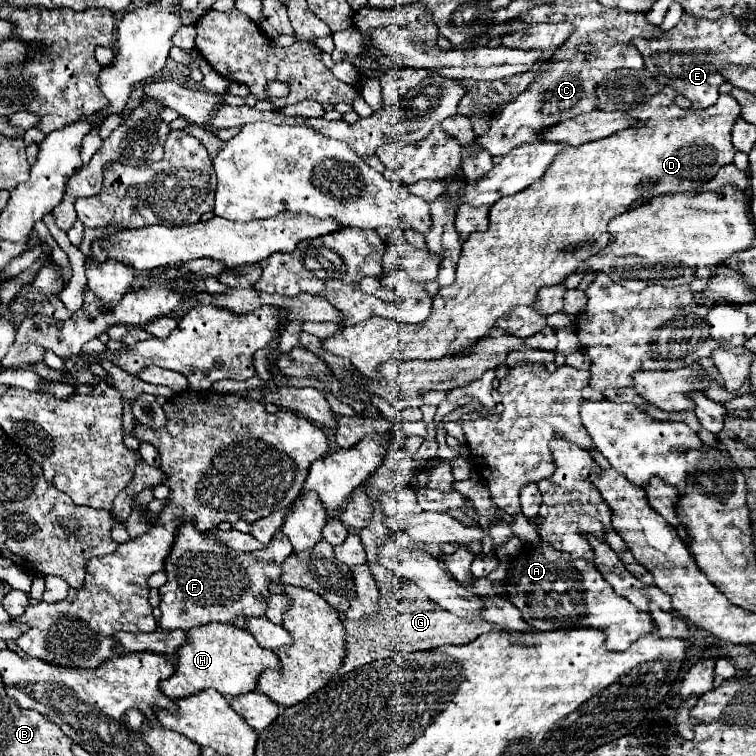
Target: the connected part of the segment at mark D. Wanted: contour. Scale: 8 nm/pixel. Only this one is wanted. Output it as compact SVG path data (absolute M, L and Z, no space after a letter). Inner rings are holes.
M664 86L656 96L638 104L638 108L628 110L628 118L636 118L636 124L620 130L598 142L586 142L582 146L568 148L552 166L548 166L540 182L520 190L520 194L504 196L500 202L490 206L490 228L482 234L470 234L462 242L462 254L456 268L456 282L452 286L440 288L432 300L432 314L420 324L402 324L398 320L368 318L356 326L344 326L334 338L324 340L324 348L332 354L348 358L356 370L368 378L378 380L378 366L392 358L398 360L436 360L450 352L462 352L478 344L494 326L496 320L508 314L508 308L536 302L536 294L544 286L562 282L574 272L574 268L588 256L596 254L610 238L608 222L636 204L644 204L650 198L662 194L690 192L706 184L716 176L716 172L732 162L736 148L730 142L730 130L740 118L742 106L732 94L720 94L718 102L704 110L684 110L676 104L676 90ZM566 246L580 246L576 252L566 252Z

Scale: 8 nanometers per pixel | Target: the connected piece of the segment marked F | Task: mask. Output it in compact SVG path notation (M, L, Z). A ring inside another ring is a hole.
M184 522L164 566L168 582L162 588L168 588L168 606L160 606L162 616L158 626L162 630L190 630L214 620L232 622L234 616L264 616L270 598L268 584L278 582L280 566L290 552L292 544L284 538L282 530L274 534L264 550L246 554L226 548L212 540L208 532L198 532L190 522Z

